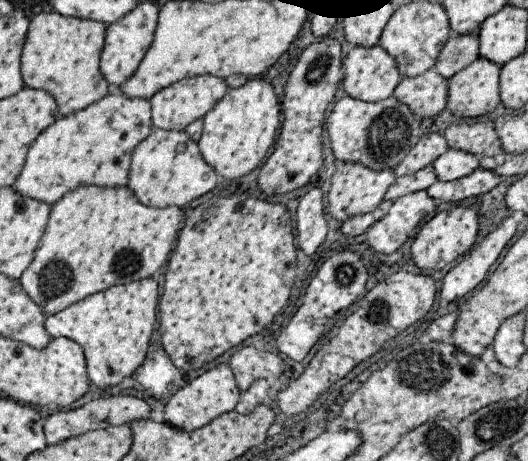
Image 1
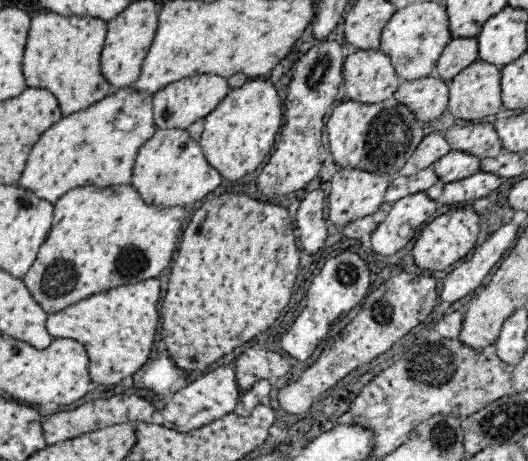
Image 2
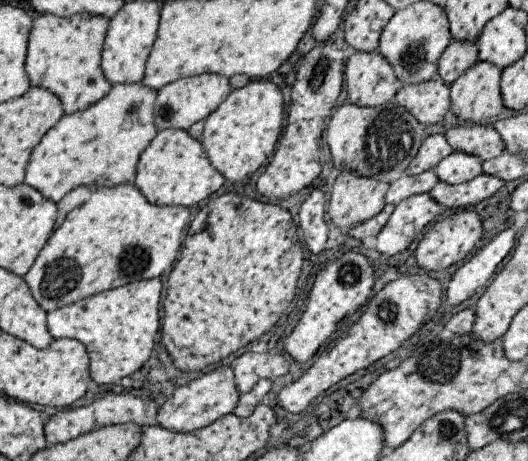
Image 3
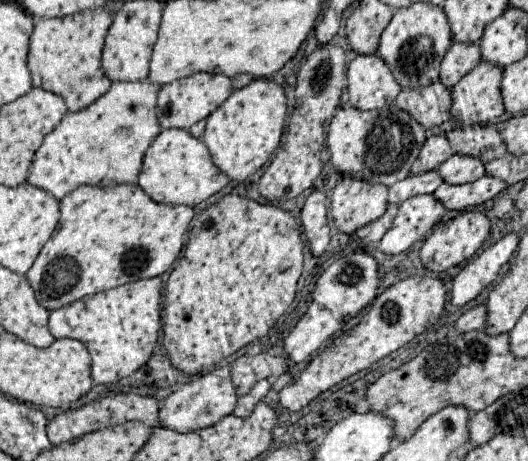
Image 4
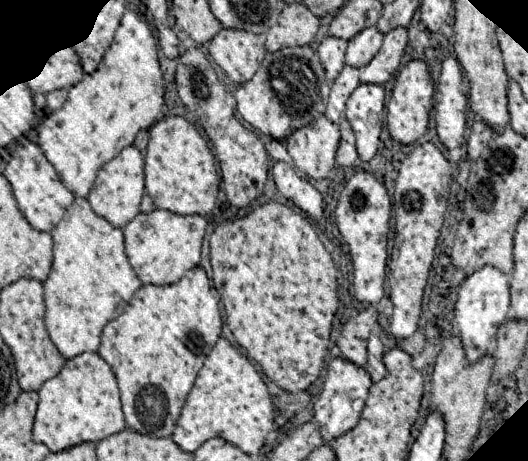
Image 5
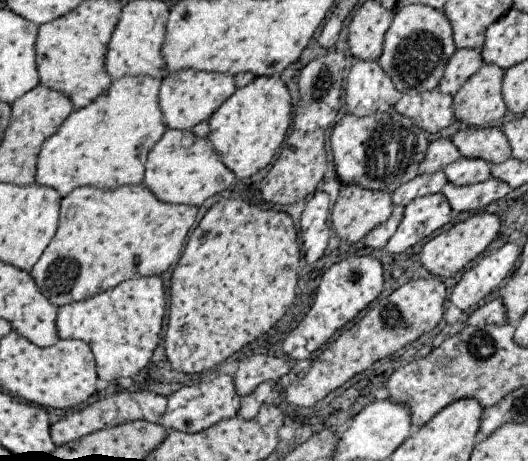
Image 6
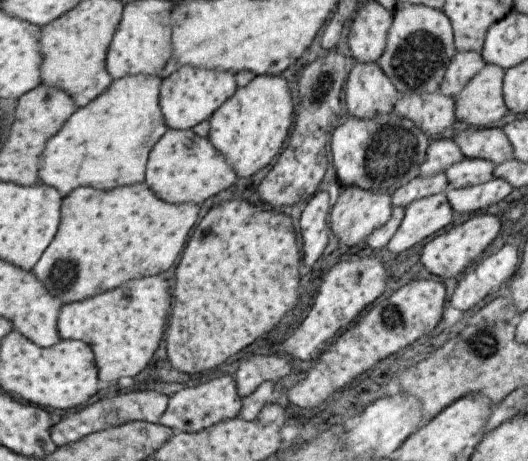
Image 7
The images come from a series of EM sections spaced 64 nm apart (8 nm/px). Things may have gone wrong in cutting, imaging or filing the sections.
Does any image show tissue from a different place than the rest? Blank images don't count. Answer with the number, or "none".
none

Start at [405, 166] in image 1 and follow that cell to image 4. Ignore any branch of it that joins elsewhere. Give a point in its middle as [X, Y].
[436, 150]

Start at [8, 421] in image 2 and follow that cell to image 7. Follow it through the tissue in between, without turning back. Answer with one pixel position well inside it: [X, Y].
[26, 430]

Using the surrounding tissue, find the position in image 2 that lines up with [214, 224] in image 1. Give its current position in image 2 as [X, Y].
[214, 224]

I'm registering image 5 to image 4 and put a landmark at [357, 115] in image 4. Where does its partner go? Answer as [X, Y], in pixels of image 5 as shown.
[249, 83]

